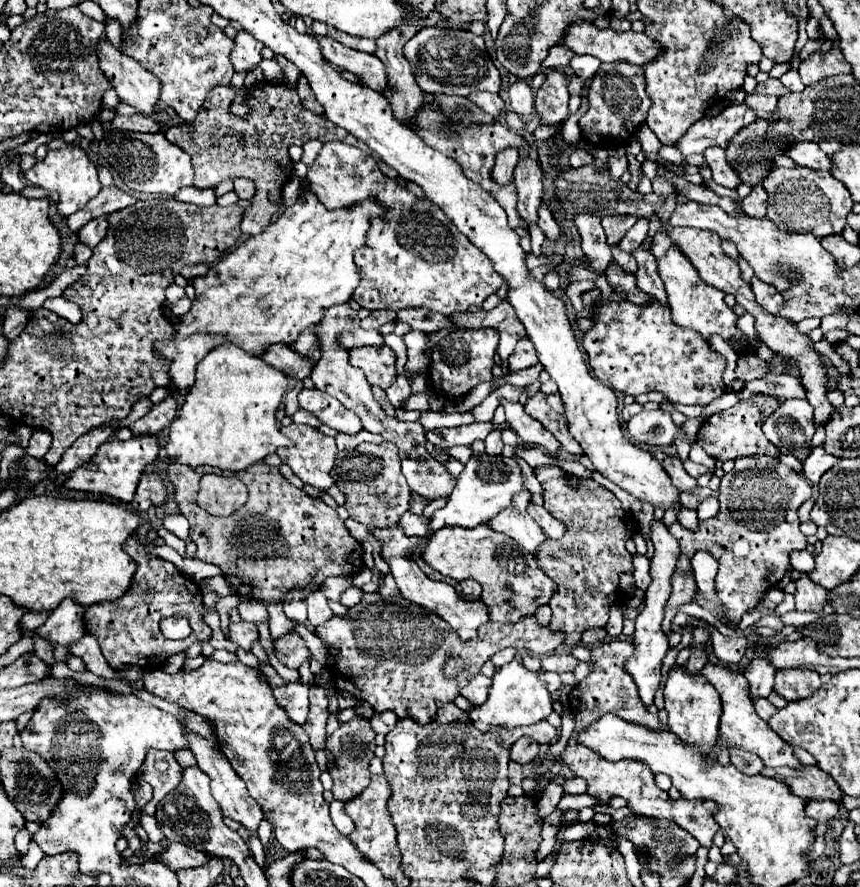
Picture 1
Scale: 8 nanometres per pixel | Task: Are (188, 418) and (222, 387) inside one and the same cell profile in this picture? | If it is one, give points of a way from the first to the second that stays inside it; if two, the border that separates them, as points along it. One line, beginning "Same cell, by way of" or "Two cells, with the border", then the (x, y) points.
Same cell, by way of (207, 407)

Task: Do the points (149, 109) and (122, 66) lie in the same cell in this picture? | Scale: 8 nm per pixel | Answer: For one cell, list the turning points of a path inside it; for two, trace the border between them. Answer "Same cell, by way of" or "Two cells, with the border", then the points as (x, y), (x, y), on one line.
Same cell, by way of (138, 85)

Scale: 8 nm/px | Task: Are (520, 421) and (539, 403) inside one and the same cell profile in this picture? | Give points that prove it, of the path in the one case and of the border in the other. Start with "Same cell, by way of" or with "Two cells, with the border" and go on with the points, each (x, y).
Two cells, with the border (524, 405), (525, 413), (533, 417), (533, 419), (540, 421), (547, 431), (553, 433), (561, 442), (562, 448)

